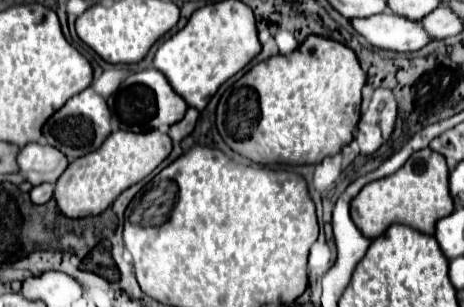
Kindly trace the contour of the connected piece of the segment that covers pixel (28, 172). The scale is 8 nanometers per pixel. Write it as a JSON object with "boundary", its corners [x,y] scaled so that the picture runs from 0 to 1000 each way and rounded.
{"boundary":[[[58,466],[37,505],[41,564],[67,603],[119,596],[144,531],[144,511],[127,485],[88,466]]]}

